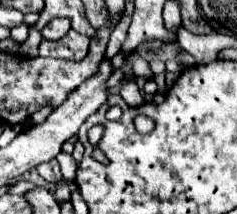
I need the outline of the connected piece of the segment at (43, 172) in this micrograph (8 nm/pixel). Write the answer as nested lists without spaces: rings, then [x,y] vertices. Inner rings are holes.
[[[51,159],[51,161],[43,163],[43,165],[39,165],[39,167],[37,167],[37,173],[39,173],[45,181],[55,181],[55,179],[59,179],[59,177],[61,177],[61,171],[59,171],[57,159]]]

